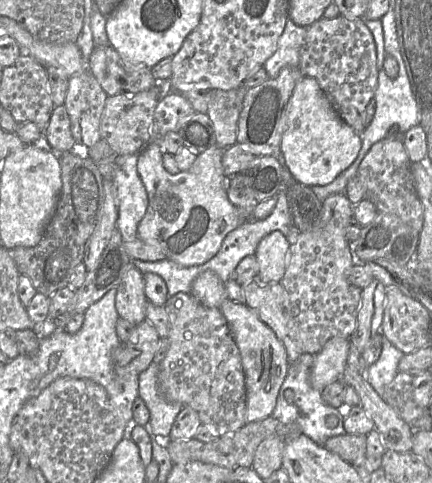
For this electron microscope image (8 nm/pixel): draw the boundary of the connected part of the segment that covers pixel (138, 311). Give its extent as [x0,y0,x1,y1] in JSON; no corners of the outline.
[115,262,147,326]

